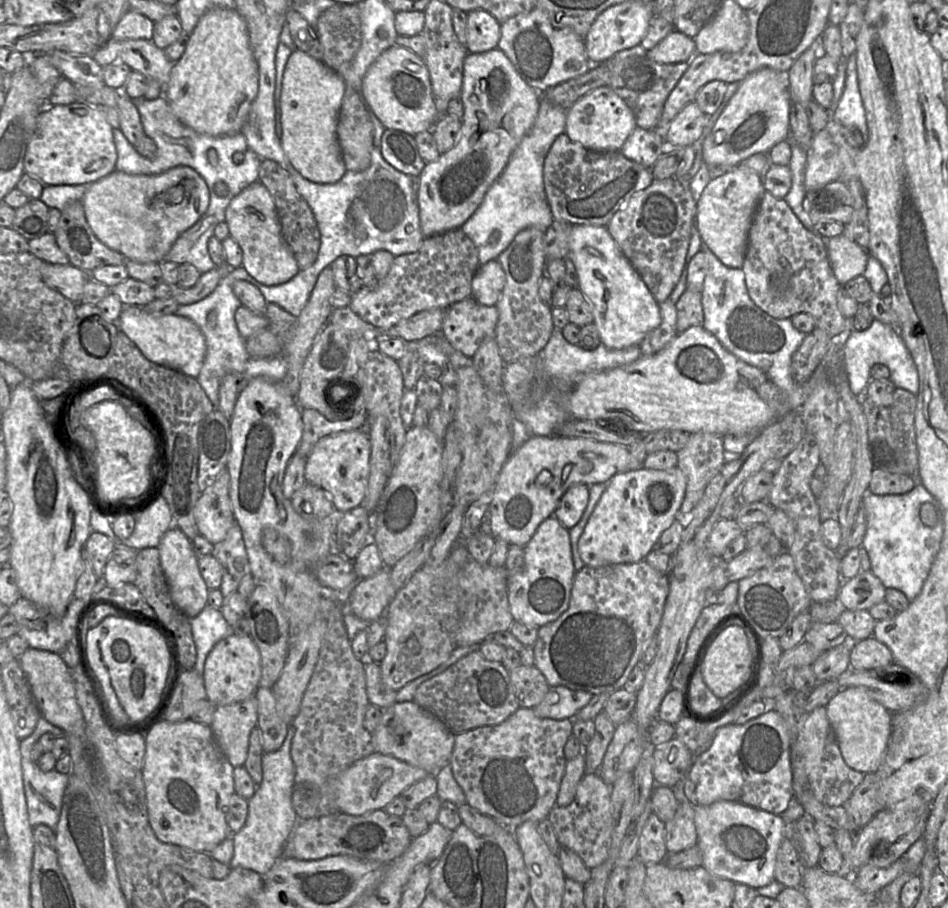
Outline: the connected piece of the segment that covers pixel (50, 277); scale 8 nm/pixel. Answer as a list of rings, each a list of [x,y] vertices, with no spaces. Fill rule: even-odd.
[[[44,262],[41,266],[41,275],[48,287],[58,291],[73,303],[81,303],[83,288],[90,273],[71,264]]]

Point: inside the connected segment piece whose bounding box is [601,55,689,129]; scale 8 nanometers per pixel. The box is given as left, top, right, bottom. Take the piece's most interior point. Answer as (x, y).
(644, 84)

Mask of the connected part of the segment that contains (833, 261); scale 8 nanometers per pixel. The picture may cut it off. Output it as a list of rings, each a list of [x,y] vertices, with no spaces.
[[[845,234],[824,239],[830,265],[841,286],[863,275],[869,257],[865,249]]]

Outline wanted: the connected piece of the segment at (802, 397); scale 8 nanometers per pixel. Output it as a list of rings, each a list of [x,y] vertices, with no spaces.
[[[695,225],[691,231],[689,248],[680,280],[669,299],[676,304],[686,290],[689,263],[699,250],[705,252],[707,260],[706,276],[702,288],[703,327],[739,360],[763,371],[785,397],[785,407],[790,410],[800,410],[813,391],[814,383],[811,381],[811,377],[804,384],[796,383],[791,375],[791,360],[807,334],[798,331],[790,318],[773,318],[755,305],[748,294],[743,270],[724,265],[703,243]]]

